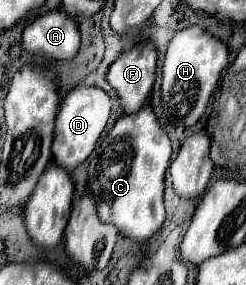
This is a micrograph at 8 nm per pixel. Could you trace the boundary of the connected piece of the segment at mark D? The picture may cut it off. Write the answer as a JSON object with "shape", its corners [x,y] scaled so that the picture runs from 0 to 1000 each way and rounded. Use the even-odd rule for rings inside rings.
{"shape":[[[317,298],[252,347],[252,368],[244,368],[244,389],[228,411],[228,446],[220,446],[220,502],[211,502],[220,565],[236,579],[252,579],[276,600],[301,600],[333,565],[358,558],[358,544],[390,516],[398,481],[415,474],[415,460],[439,432],[447,375],[455,375],[455,354],[447,354],[439,326],[407,305]]]}

